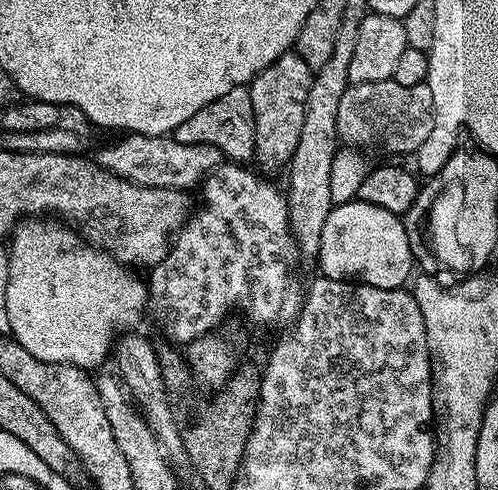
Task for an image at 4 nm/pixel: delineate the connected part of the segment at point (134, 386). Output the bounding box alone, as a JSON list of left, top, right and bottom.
[114,334,184,457]

